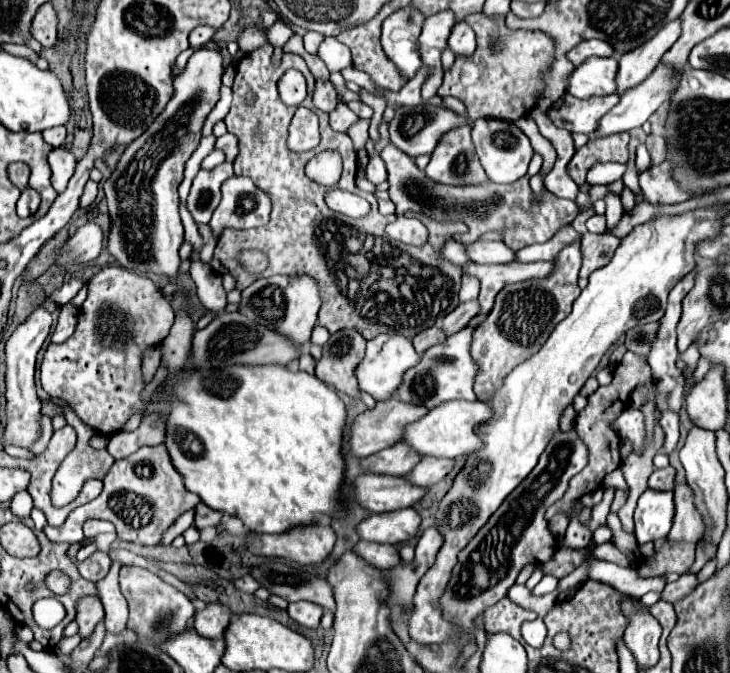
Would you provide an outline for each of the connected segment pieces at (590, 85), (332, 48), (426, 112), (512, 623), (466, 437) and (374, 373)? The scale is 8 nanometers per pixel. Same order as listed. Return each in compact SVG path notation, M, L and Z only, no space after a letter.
M589 57L573 69L567 81L567 93L579 99L615 93L615 57Z
M325 37L325 41L319 47L319 57L325 61L329 71L343 71L353 65L351 51L335 37Z
M399 107L389 121L389 139L409 157L431 155L443 131L459 127L459 123L469 123L469 119L455 115L445 107Z
M505 597L505 599L501 599L499 603L495 603L493 607L489 607L485 611L485 631L513 633L515 639L519 639L519 643L523 643L521 623L531 621L535 617L537 617L535 611L523 609L521 605L517 605L511 599Z
M447 401L431 409L425 417L417 419L415 423L409 423L403 431L401 441L407 443L419 455L453 459L453 457L477 451L481 447L481 439L475 435L475 427L485 423L489 417L491 417L491 407L483 401L473 401L473 403L471 401Z
M377 335L367 341L367 351L363 361L355 367L355 377L359 381L359 389L373 395L373 399L381 401L395 393L395 387L399 387L403 371L419 363L419 353L413 349L413 343L403 335Z

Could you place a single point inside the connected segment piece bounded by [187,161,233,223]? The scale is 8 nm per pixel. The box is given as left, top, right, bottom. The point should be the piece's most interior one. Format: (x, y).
(204, 197)

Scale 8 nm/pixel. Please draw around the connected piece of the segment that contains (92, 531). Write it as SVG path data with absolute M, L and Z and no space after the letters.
M87 519L83 523L83 531L87 539L97 537L99 533L115 533L115 527L109 521L101 521L101 519Z

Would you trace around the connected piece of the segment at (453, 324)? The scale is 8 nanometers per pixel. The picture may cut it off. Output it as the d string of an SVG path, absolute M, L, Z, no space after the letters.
M467 301L467 303L459 303L449 315L445 315L443 319L443 333L449 337L453 333L457 333L459 329L463 329L475 315L479 313L479 303L477 301Z

